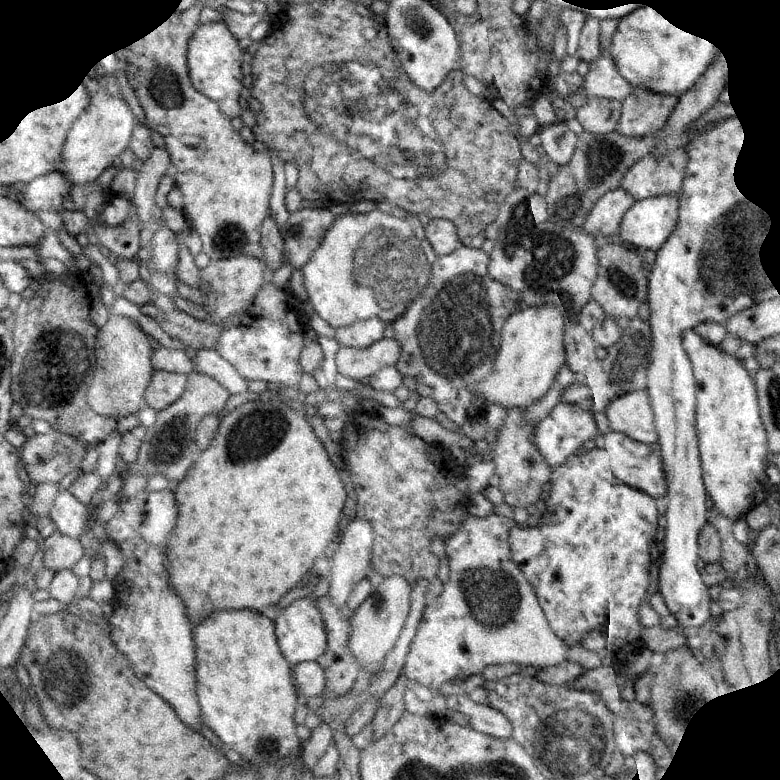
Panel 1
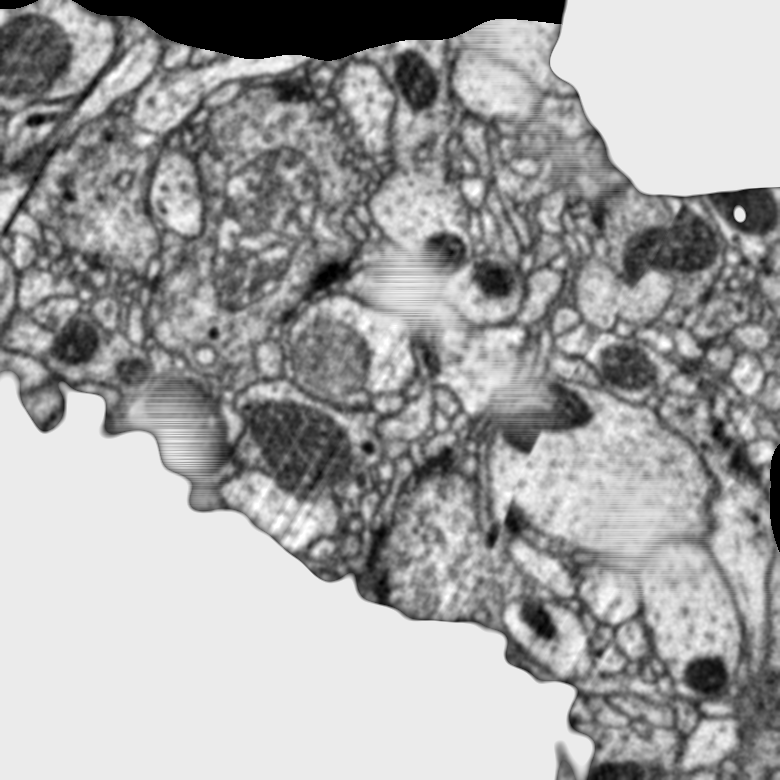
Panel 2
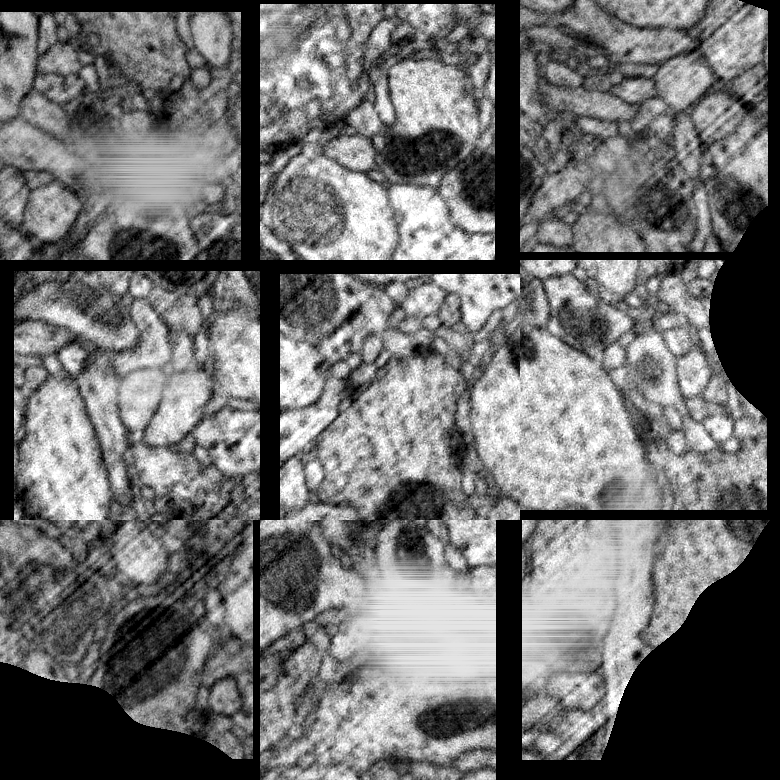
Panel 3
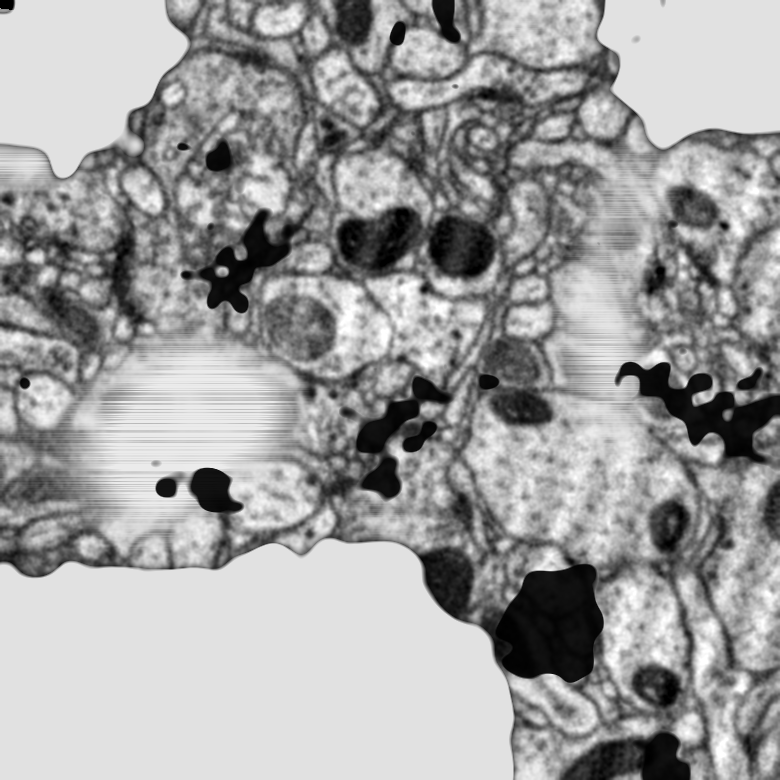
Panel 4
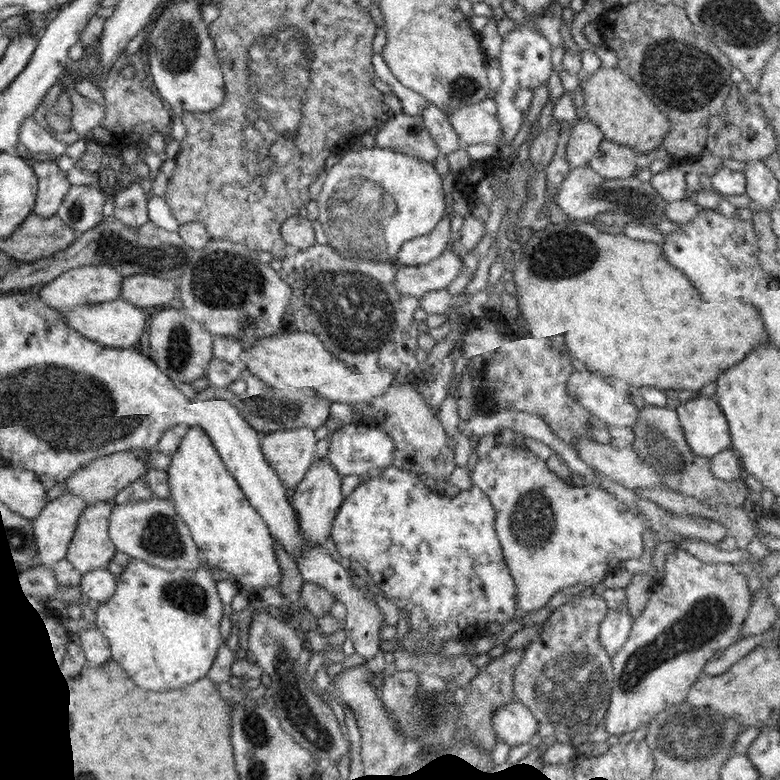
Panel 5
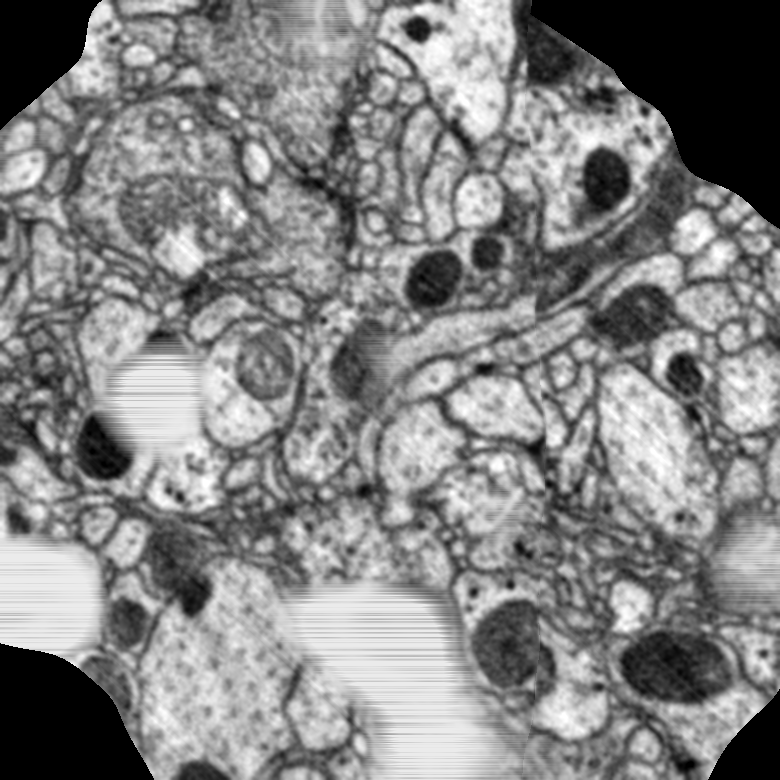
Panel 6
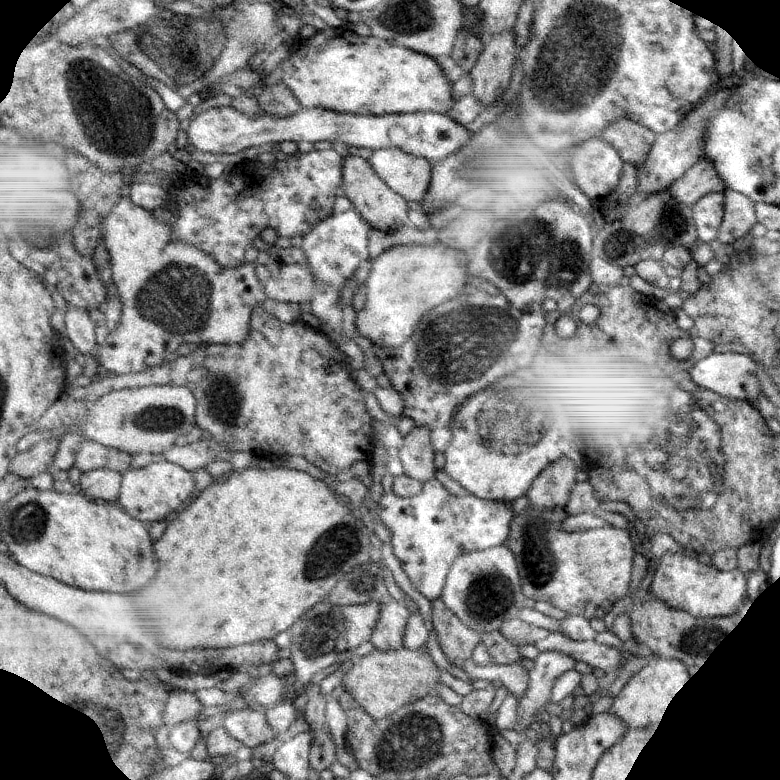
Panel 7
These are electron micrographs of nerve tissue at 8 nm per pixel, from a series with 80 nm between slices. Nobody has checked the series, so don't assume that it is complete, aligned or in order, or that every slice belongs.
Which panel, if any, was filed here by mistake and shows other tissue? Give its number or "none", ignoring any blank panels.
none

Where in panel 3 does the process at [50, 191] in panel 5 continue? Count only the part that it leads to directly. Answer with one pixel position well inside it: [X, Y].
[61, 59]

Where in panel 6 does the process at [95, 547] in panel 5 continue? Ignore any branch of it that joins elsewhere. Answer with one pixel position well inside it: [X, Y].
[706, 306]

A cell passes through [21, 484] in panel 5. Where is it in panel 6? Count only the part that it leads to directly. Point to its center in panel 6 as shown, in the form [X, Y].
[694, 230]

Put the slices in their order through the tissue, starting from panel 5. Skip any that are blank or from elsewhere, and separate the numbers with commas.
5, 1, 2, 7, 3, 4, 6

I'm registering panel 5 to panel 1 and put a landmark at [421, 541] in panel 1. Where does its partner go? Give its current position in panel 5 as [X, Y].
[552, 439]

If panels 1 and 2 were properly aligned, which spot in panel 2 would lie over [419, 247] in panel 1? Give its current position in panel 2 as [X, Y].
[290, 360]

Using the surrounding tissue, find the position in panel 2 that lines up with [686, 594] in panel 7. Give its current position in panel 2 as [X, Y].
[384, 116]

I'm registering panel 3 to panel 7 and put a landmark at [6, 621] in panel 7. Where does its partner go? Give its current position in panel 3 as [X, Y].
[669, 617]

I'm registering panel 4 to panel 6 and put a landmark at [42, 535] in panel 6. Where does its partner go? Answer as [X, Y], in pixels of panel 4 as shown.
[574, 250]

